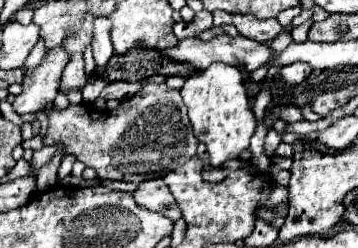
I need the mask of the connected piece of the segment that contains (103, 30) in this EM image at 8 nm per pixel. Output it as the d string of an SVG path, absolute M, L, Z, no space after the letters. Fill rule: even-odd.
M96 17L94 19L94 41L92 41L92 49L94 49L94 59L98 67L104 67L108 63L108 59L114 55L112 49L112 41L110 41L110 19L108 17Z

